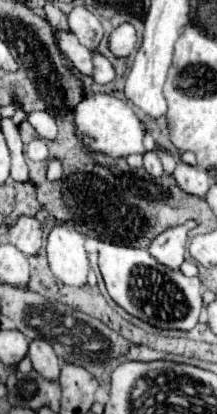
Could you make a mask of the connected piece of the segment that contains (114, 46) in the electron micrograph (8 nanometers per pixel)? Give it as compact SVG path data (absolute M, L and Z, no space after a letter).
M120 24L108 38L108 48L116 58L126 58L134 52L136 30L132 24Z

